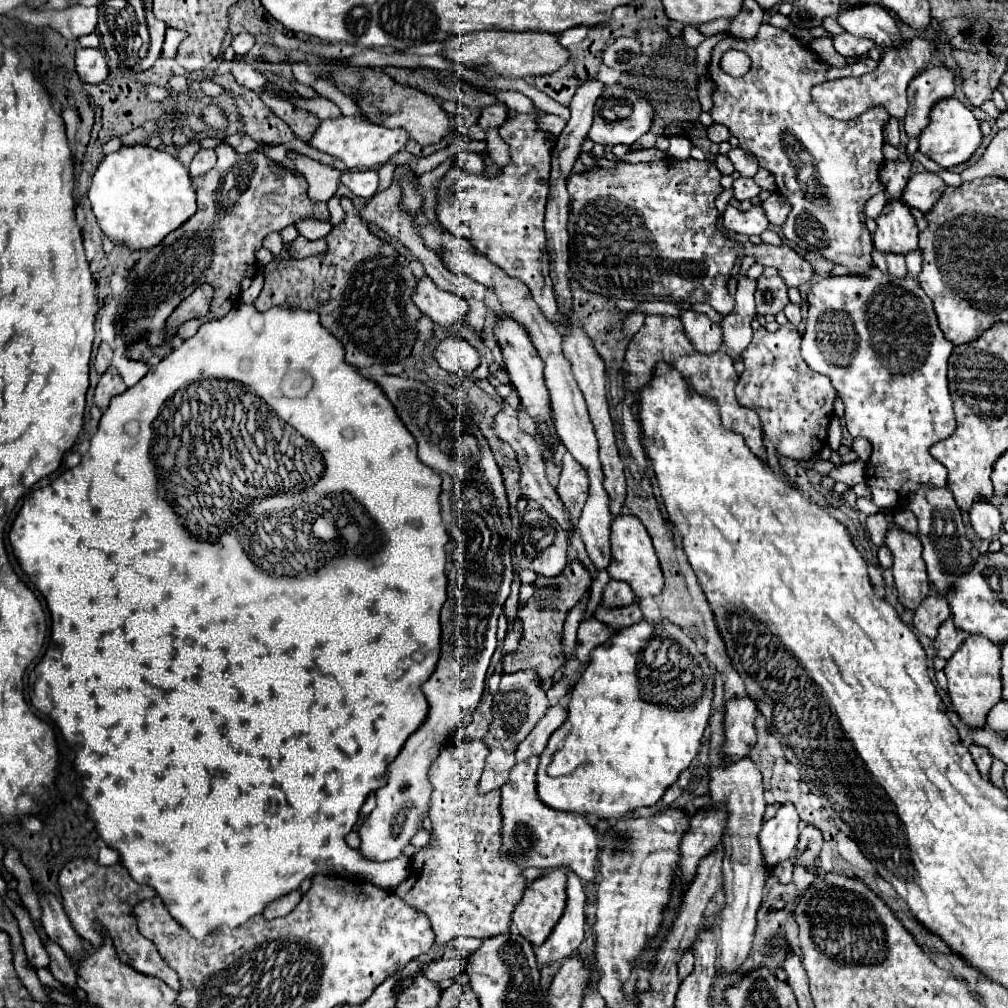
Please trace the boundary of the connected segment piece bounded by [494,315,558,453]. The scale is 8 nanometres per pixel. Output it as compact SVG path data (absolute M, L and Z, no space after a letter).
M502 315L498 317L496 329L494 329L502 355L504 355L504 369L510 375L510 383L512 387L518 391L522 405L526 407L526 413L534 419L536 425L536 435L542 439L542 443L546 447L550 447L556 453L556 433L552 433L552 417L548 417L548 389L544 385L544 373L542 373L542 359L538 355L538 351L532 347L532 341L528 337L528 333L524 331L524 327L520 327L520 323L516 323L512 317Z

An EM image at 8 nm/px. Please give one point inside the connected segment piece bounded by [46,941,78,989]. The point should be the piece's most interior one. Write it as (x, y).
(62, 969)

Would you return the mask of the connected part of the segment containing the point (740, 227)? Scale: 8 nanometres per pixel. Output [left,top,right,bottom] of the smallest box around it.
[724,205,768,235]

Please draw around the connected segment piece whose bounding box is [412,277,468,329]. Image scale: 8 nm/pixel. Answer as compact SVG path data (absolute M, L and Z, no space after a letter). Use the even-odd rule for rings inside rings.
M430 277L418 281L412 301L440 329L452 329L468 313L468 303L462 297L438 289Z

